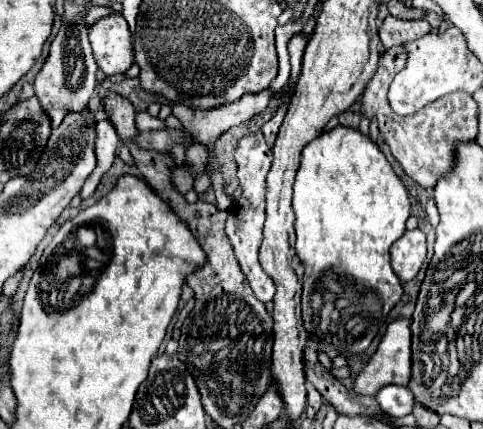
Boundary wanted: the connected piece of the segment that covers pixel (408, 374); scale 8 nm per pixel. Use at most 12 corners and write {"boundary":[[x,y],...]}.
{"boundary":[[410,321],[388,325],[378,351],[354,381],[374,397],[412,379]]}

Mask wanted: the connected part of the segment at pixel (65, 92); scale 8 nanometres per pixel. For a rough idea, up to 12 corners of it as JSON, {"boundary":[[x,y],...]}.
{"boundary":[[64,3],[62,29],[34,81],[52,129],[96,89],[84,7]]}

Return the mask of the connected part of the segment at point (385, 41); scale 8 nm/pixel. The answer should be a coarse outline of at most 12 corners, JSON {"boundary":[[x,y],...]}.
{"boundary":[[388,15],[378,29],[384,49],[424,37],[424,19]]}

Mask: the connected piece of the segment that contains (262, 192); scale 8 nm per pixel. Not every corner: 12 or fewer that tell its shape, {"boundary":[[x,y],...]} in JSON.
{"boundary":[[262,131],[234,149],[242,195],[226,235],[260,301],[274,281],[258,261],[272,149]]}

